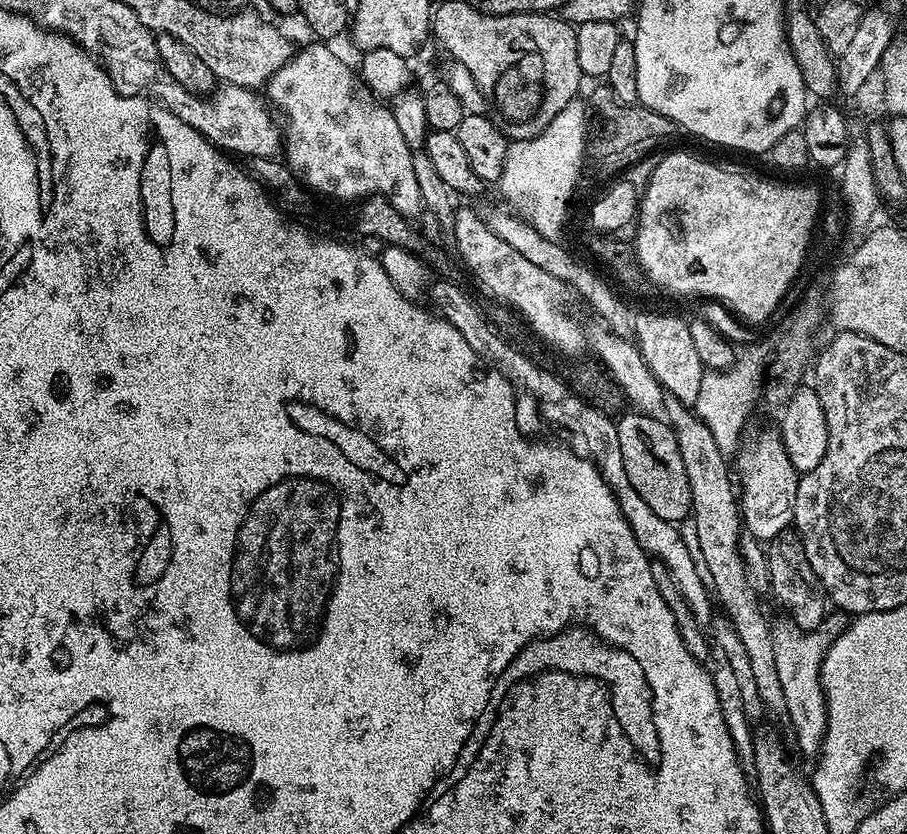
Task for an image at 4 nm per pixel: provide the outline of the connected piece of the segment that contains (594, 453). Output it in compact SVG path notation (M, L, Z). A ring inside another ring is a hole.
M561 379L556 384L548 384L548 400L544 400L540 392L532 392L532 388L524 388L524 384L512 385L512 390L515 394L515 424L521 433L535 436L541 432L544 424L550 422L560 426L576 438L577 444L574 446L579 456L600 469L600 475L615 494L623 517L640 516L640 512L644 512L646 502L631 486L622 466L622 450L619 449L617 426L612 418L609 419L580 397L568 393L567 385ZM580 424L584 424L584 428L580 428Z

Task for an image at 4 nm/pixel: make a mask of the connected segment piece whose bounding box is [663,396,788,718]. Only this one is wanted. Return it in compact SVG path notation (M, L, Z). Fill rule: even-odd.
M665 397L664 418L671 426L682 456L682 464L686 469L687 481L690 482L692 523L694 522L694 541L699 559L705 568L715 597L719 598L727 619L729 619L735 632L742 638L742 646L746 646L746 655L750 657L750 671L754 674L754 682L758 682L758 698L762 698L765 709L780 718L787 717L786 694L782 694L782 682L778 682L778 666L774 666L774 646L772 645L771 625L766 622L765 616L760 612L758 606L758 594L751 589L745 572L745 564L740 554L740 542L742 539L742 515L739 508L738 496L734 482L730 480L730 468L727 459L718 450L717 442L711 434L709 427L687 406L677 399Z

